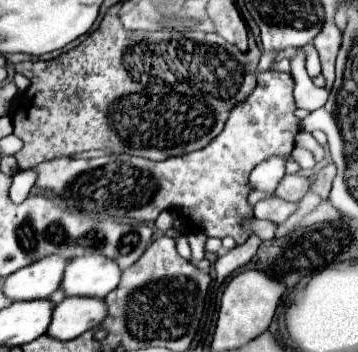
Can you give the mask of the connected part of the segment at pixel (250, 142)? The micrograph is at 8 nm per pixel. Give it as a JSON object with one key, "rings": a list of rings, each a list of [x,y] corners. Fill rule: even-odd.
{"rings":[[[268,70],[258,76],[258,84],[254,92],[234,106],[230,110],[230,116],[226,120],[224,130],[220,132],[218,138],[214,138],[208,146],[202,150],[184,154],[184,156],[174,156],[162,162],[146,160],[146,158],[134,158],[126,154],[108,154],[102,158],[54,158],[48,162],[38,164],[32,168],[38,178],[34,184],[34,190],[54,194],[60,202],[64,202],[70,210],[80,210],[88,214],[108,214],[112,218],[132,218],[138,222],[154,222],[162,210],[176,210],[182,212],[182,216],[188,220],[188,228],[192,230],[202,230],[206,236],[232,236],[236,244],[244,244],[248,240],[248,234],[242,230],[240,222],[244,218],[252,216],[252,208],[248,206],[248,176],[258,166],[260,162],[272,158],[272,156],[282,156],[288,158],[292,148],[294,148],[294,136],[300,132],[298,124],[300,120],[294,116],[296,104],[292,96],[294,80],[286,72],[278,70]]]}

